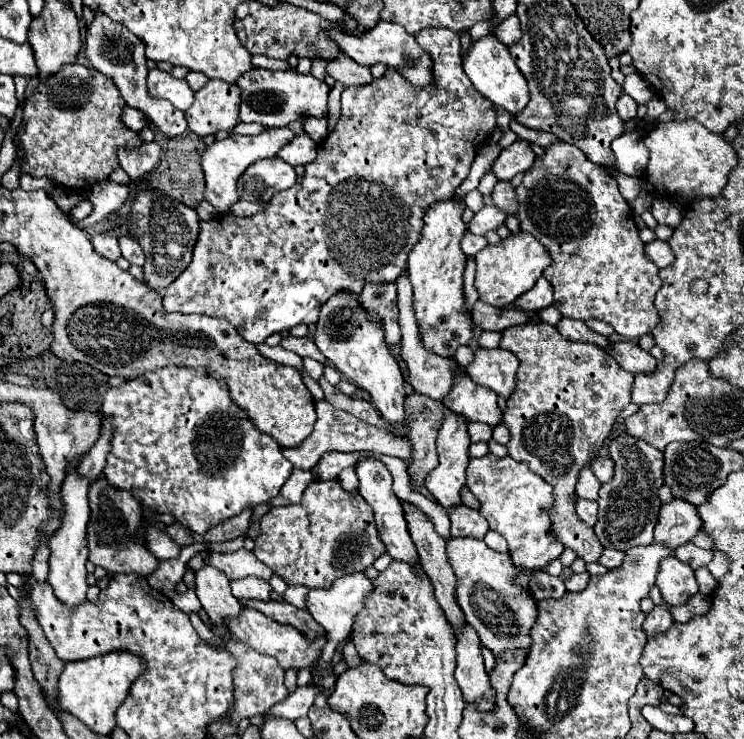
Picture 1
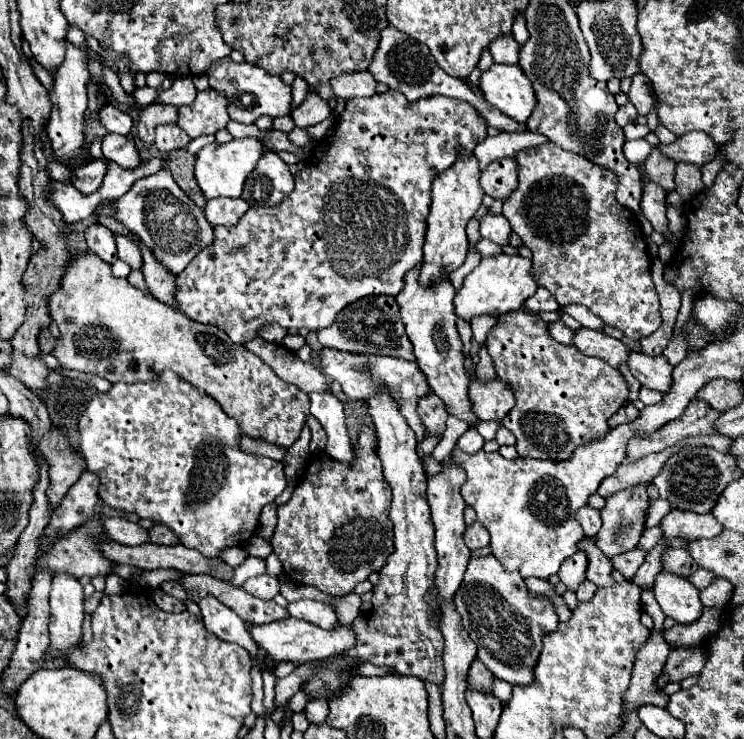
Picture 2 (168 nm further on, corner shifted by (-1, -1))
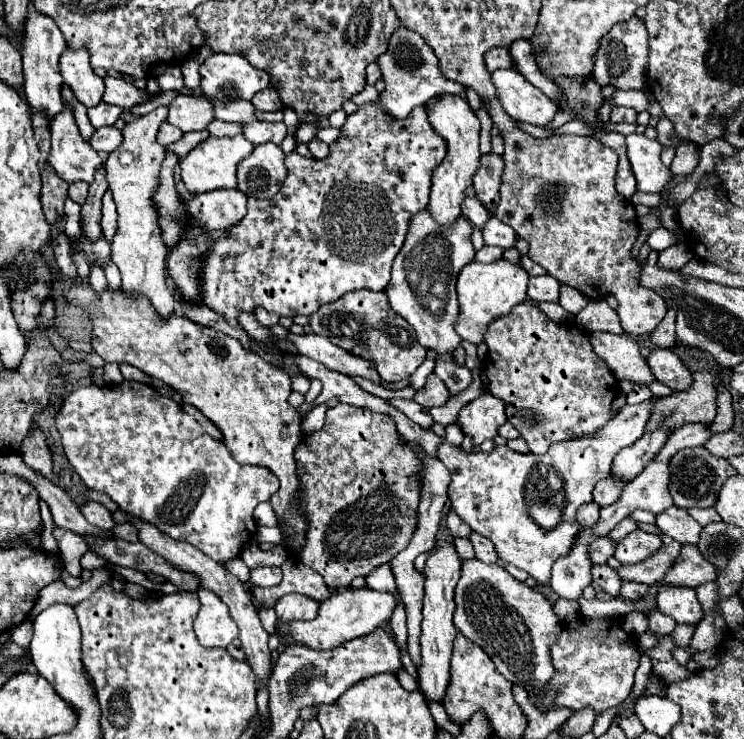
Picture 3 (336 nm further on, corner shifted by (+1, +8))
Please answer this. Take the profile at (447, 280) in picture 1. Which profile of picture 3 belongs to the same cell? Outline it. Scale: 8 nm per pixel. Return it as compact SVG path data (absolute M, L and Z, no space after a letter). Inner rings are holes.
M440 95L434 101L426 103L426 113L428 121L434 127L434 131L444 137L448 153L444 161L436 167L432 175L432 193L430 193L430 213L438 223L450 225L456 217L462 215L460 203L464 199L464 189L472 185L472 177L476 169L480 167L480 151L478 151L478 141L480 141L480 121L468 107L468 103L460 95Z

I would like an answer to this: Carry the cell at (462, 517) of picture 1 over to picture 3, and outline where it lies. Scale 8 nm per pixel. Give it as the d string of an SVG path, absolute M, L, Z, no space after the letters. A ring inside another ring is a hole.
M472 533L470 535L470 541L474 545L476 559L480 559L482 563L496 563L498 561L498 553L494 551L494 545L486 537L482 537L478 533Z

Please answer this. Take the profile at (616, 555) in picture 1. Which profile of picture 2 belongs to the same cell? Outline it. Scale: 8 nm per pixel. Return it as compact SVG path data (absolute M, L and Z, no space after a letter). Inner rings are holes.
M634 548L634 550L630 550L630 552L624 552L624 554L620 554L620 556L610 558L610 562L614 564L614 568L616 568L626 580L632 580L632 576L638 572L640 564L644 562L644 556L646 556L646 550Z

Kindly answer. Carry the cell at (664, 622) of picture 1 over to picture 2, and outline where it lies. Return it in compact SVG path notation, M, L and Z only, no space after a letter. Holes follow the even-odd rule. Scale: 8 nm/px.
M652 630L648 640L642 644L642 648L636 654L632 682L630 682L628 692L624 694L622 722L626 722L628 710L640 708L642 704L666 706L668 696L658 690L656 676L660 676L660 668L664 666L668 652L670 652L670 646L664 640L664 630Z

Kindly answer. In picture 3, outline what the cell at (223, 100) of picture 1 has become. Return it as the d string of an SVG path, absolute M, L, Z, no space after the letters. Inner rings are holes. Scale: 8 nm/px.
M178 95L168 105L168 123L180 127L184 133L202 131L214 119L214 107L206 97Z

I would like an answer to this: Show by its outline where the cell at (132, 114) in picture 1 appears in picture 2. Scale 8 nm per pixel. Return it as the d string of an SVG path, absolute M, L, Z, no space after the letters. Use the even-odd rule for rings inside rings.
M106 104L102 110L100 110L100 122L104 128L108 128L108 132L114 132L114 134L130 134L132 128L134 128L134 120L130 118L130 114L118 110L116 106L112 104Z

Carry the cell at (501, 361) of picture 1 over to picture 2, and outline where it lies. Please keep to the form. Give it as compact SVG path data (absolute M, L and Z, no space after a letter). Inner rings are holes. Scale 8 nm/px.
M478 376L470 380L468 394L472 398L474 412L480 420L502 420L508 410L514 408L516 398L512 396L512 388L508 388L502 380L486 380L482 382Z

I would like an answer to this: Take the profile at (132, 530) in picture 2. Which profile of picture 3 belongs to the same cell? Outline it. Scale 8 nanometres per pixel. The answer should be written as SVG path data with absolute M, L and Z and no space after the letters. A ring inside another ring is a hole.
M86 501L82 507L80 507L82 515L86 517L86 521L94 527L100 527L104 531L108 531L110 527L114 527L114 521L112 521L112 513L102 505L102 503L96 503L96 501Z

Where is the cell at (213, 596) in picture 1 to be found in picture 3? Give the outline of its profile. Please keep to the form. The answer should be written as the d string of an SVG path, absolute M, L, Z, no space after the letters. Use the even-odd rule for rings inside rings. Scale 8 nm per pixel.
M198 589L200 595L200 613L194 619L194 633L198 637L198 643L202 643L202 647L228 647L228 643L232 643L238 637L238 627L236 623L230 619L228 607L218 599L218 595L214 595L208 589Z

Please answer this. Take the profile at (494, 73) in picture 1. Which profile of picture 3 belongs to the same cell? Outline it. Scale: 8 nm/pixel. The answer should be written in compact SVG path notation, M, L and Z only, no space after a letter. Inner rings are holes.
M502 69L502 71L494 71L492 73L492 83L496 85L498 91L498 99L504 107L504 111L514 117L516 121L524 121L524 123L532 123L538 127L546 127L554 115L558 113L558 107L546 99L546 95L542 95L542 91L538 91L530 81L526 81L518 71L514 69Z

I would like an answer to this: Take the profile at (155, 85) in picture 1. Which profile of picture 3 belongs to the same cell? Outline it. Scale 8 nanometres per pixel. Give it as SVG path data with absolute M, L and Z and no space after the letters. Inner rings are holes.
M158 107L144 117L138 117L122 129L122 145L116 147L106 167L106 179L110 191L114 193L117 210L117 231L111 242L111 258L122 275L122 291L126 295L144 295L154 305L162 319L174 313L176 299L172 297L170 285L166 281L166 255L168 247L162 239L162 229L158 225L158 209L154 203L154 191L158 189L160 165L166 157L166 149L156 141L158 127L166 121L168 107Z

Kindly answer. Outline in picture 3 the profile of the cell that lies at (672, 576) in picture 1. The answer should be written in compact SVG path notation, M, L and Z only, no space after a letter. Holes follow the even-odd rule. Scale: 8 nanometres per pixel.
M660 587L656 601L658 611L670 615L676 623L696 625L704 617L696 591L690 587Z

